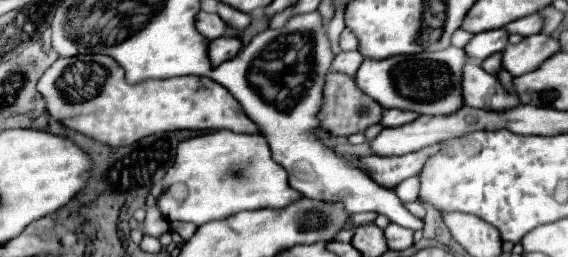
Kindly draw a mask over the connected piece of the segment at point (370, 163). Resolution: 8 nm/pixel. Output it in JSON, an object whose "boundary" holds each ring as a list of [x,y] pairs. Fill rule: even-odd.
{"boundary":[[[427,146],[419,152],[413,154],[405,154],[405,156],[369,156],[369,158],[361,158],[361,162],[357,166],[361,166],[361,170],[367,170],[371,180],[375,180],[379,186],[383,188],[397,188],[403,180],[415,176],[421,172],[423,164],[427,162],[429,156],[437,154],[441,148],[437,146]]]}

